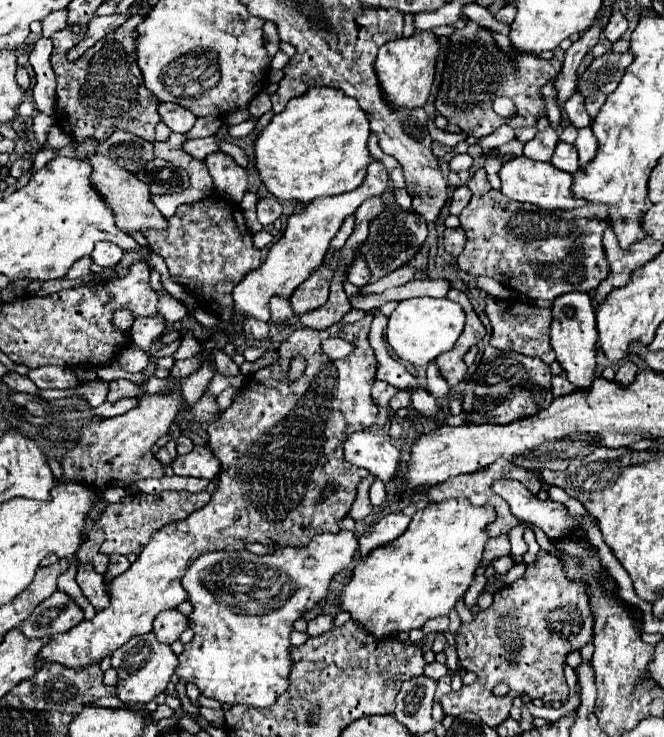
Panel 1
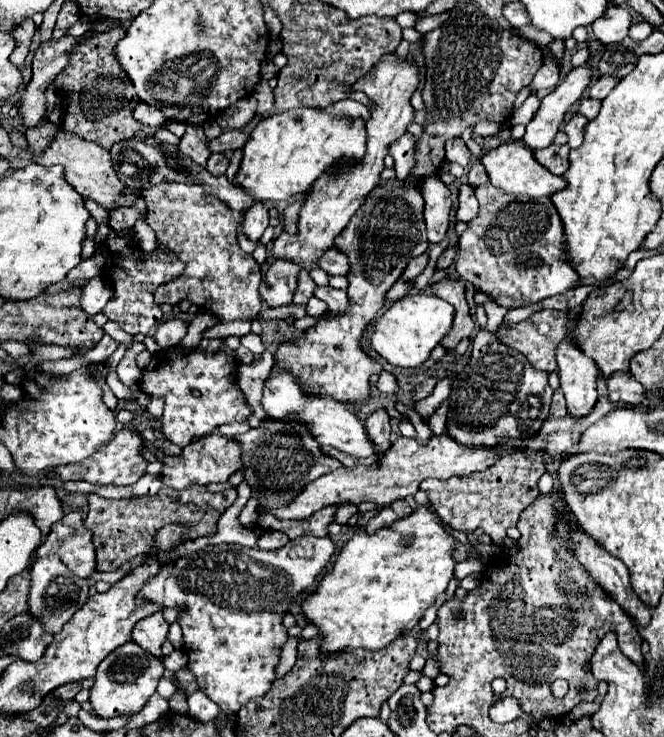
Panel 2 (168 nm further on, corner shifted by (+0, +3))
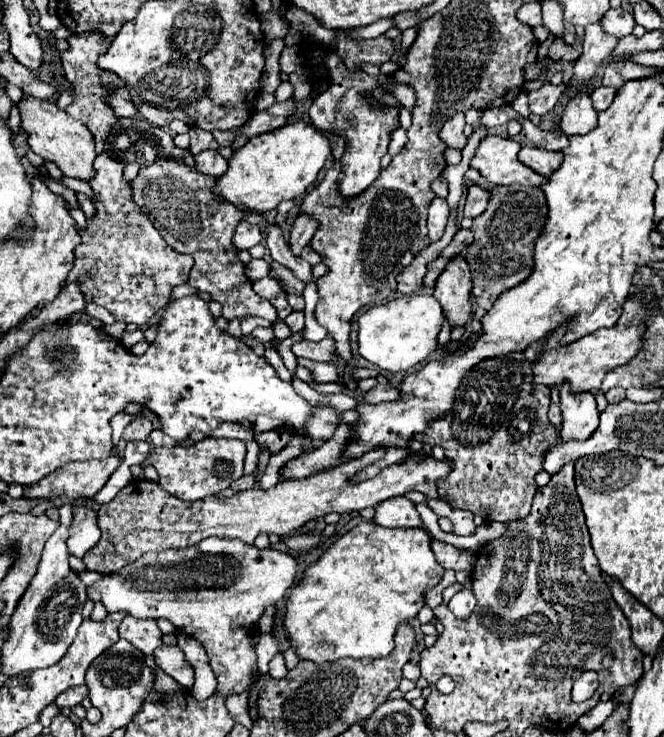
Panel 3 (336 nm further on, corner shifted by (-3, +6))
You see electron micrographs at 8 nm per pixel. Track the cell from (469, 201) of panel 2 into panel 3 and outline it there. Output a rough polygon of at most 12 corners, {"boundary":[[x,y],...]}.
{"boundary":[[471,185],[465,217],[479,217],[487,209],[491,191]]}

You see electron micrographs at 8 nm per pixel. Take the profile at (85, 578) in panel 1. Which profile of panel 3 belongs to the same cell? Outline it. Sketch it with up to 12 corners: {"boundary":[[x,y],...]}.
{"boundary":[[73,505],[69,553],[83,557],[101,531],[97,511]]}

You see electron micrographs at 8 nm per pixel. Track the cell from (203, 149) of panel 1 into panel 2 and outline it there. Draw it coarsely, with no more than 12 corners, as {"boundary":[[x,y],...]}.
{"boundary":[[226,130],[208,140],[210,152],[242,148],[248,136]]}

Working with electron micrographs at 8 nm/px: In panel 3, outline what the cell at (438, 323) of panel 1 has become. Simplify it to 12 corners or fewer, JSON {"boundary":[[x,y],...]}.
{"boundary":[[433,295],[359,315],[359,355],[403,373],[437,347]]}

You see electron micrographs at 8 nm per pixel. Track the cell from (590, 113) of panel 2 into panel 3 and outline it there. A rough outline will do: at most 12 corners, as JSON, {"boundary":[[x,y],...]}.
{"boundary":[[597,87],[593,107],[605,111],[617,95],[615,87]]}

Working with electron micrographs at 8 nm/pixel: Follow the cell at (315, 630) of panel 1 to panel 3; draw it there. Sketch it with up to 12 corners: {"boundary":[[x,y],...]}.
{"boundary":[[261,633],[255,651],[261,675],[269,673],[269,661],[279,651],[271,633]]}

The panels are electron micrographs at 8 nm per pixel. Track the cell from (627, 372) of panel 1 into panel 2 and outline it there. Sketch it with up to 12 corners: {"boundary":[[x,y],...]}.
{"boundary":[[630,372],[608,378],[610,402],[638,404],[646,390]]}

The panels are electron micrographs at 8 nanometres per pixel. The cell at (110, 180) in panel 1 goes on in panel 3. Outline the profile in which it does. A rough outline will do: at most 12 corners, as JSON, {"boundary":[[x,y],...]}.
{"boundary":[[17,101],[37,155],[89,181],[97,153],[83,123],[57,103]]}

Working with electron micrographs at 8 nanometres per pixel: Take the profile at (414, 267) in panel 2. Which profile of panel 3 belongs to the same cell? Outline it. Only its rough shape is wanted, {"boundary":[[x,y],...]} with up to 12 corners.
{"boundary":[[461,229],[453,241],[443,249],[441,255],[465,251],[473,243],[473,231]]}

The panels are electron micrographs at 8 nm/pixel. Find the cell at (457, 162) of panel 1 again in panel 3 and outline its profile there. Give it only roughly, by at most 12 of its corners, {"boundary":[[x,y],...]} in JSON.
{"boundary":[[455,113],[441,129],[441,139],[453,147],[467,145],[465,113]]}

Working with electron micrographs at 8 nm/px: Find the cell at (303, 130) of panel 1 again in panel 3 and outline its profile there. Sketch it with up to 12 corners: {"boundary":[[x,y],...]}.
{"boundary":[[313,125],[253,137],[213,193],[243,213],[301,197],[331,153]]}

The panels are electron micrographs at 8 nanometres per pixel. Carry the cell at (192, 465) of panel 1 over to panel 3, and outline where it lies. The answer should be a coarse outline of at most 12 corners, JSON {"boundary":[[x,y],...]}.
{"boundary":[[245,443],[153,447],[159,485],[185,501],[243,477]]}

